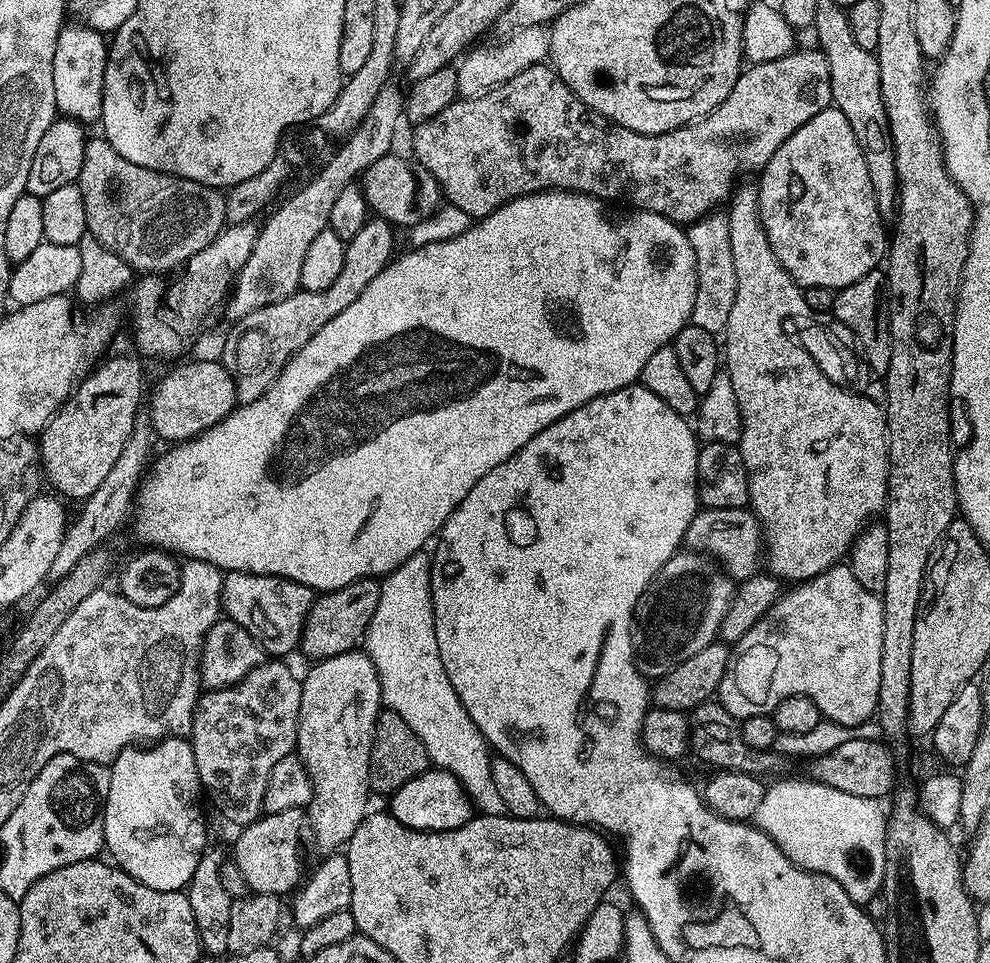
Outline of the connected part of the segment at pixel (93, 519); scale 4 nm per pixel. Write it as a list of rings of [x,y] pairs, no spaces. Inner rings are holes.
[[[147,415],[137,416],[134,430],[130,434],[126,446],[122,446],[122,454],[118,454],[117,460],[114,461],[114,467],[110,469],[110,474],[106,474],[102,486],[98,486],[98,490],[94,490],[94,494],[90,494],[88,499],[83,501],[81,508],[84,509],[74,516],[68,527],[64,529],[62,546],[58,546],[58,555],[54,557],[54,566],[50,566],[48,571],[49,581],[58,581],[64,575],[69,574],[70,570],[74,569],[74,566],[86,554],[103,545],[108,540],[107,536],[114,535],[123,526],[127,516],[129,519],[134,508],[137,491],[142,483],[142,477],[145,475],[144,467],[148,464],[148,455],[152,452],[152,440],[154,441],[154,433]]]

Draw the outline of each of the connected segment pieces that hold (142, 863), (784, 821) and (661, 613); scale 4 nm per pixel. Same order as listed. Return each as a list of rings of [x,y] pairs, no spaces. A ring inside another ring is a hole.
[[[169,736],[147,746],[122,750],[110,765],[110,794],[104,803],[104,846],[117,868],[130,874],[150,890],[179,892],[187,889],[194,870],[206,851],[208,836],[204,833],[204,816],[196,799],[202,793],[194,750],[187,739]]]
[[[803,779],[769,783],[754,818],[755,827],[762,829],[790,862],[807,872],[834,878],[855,904],[867,905],[884,887],[888,833],[885,805],[883,808],[880,800],[858,798],[858,794],[845,794],[834,786]]]
[[[681,550],[671,556],[662,566],[662,570],[649,584],[640,603],[636,606],[632,638],[636,650],[636,658],[640,666],[640,672],[645,678],[659,678],[665,676],[670,670],[682,666],[698,650],[717,643],[720,635],[722,620],[726,618],[726,612],[732,605],[734,595],[734,581],[711,556],[705,556],[702,552]]]

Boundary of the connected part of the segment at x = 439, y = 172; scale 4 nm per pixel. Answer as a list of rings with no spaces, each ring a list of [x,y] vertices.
[[[800,46],[782,58],[774,58],[770,62],[762,62],[761,64],[748,64],[741,71],[740,77],[734,82],[732,93],[710,115],[703,116],[693,124],[687,124],[662,134],[638,134],[626,126],[608,120],[602,114],[595,112],[590,106],[583,104],[570,90],[570,86],[566,86],[566,82],[562,82],[562,78],[556,73],[555,68],[547,63],[535,64],[530,66],[530,70],[522,70],[522,74],[517,74],[515,78],[510,78],[510,82],[506,82],[481,96],[458,98],[446,110],[442,110],[442,114],[415,125],[413,132],[416,133],[412,136],[413,153],[411,152],[411,155],[416,163],[422,165],[426,170],[430,170],[430,174],[434,174],[443,199],[449,204],[458,206],[458,210],[466,210],[466,214],[470,214],[474,218],[489,216],[494,209],[501,208],[503,204],[508,204],[519,196],[534,194],[535,192],[559,190],[562,192],[581,192],[583,196],[595,196],[596,199],[605,202],[620,200],[625,196],[632,203],[629,205],[633,209],[641,212],[653,212],[659,216],[664,216],[667,220],[673,220],[678,225],[687,226],[696,220],[701,220],[709,212],[717,211],[721,207],[720,203],[723,200],[725,203],[731,197],[738,181],[741,179],[739,176],[743,172],[759,173],[766,166],[766,162],[770,162],[770,158],[774,158],[774,150],[778,150],[778,146],[782,146],[782,142],[786,142],[786,138],[790,138],[790,134],[794,134],[794,130],[806,126],[806,122],[810,122],[810,118],[814,118],[814,114],[818,114],[830,107],[832,104],[832,91],[830,90],[828,58],[820,51],[819,47],[811,47],[803,48],[803,46]]]

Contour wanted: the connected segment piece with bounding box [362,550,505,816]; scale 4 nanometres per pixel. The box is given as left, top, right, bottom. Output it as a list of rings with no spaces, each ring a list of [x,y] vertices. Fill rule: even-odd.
[[[427,551],[410,554],[402,566],[383,577],[378,610],[370,618],[362,648],[370,662],[374,662],[374,670],[378,670],[383,707],[398,714],[418,734],[422,746],[426,746],[429,761],[458,778],[477,813],[505,815],[502,798],[491,778],[493,753],[470,714],[466,714],[466,706],[462,706],[454,686],[450,686],[446,666],[442,666],[442,654],[438,654],[432,609],[432,557]]]

